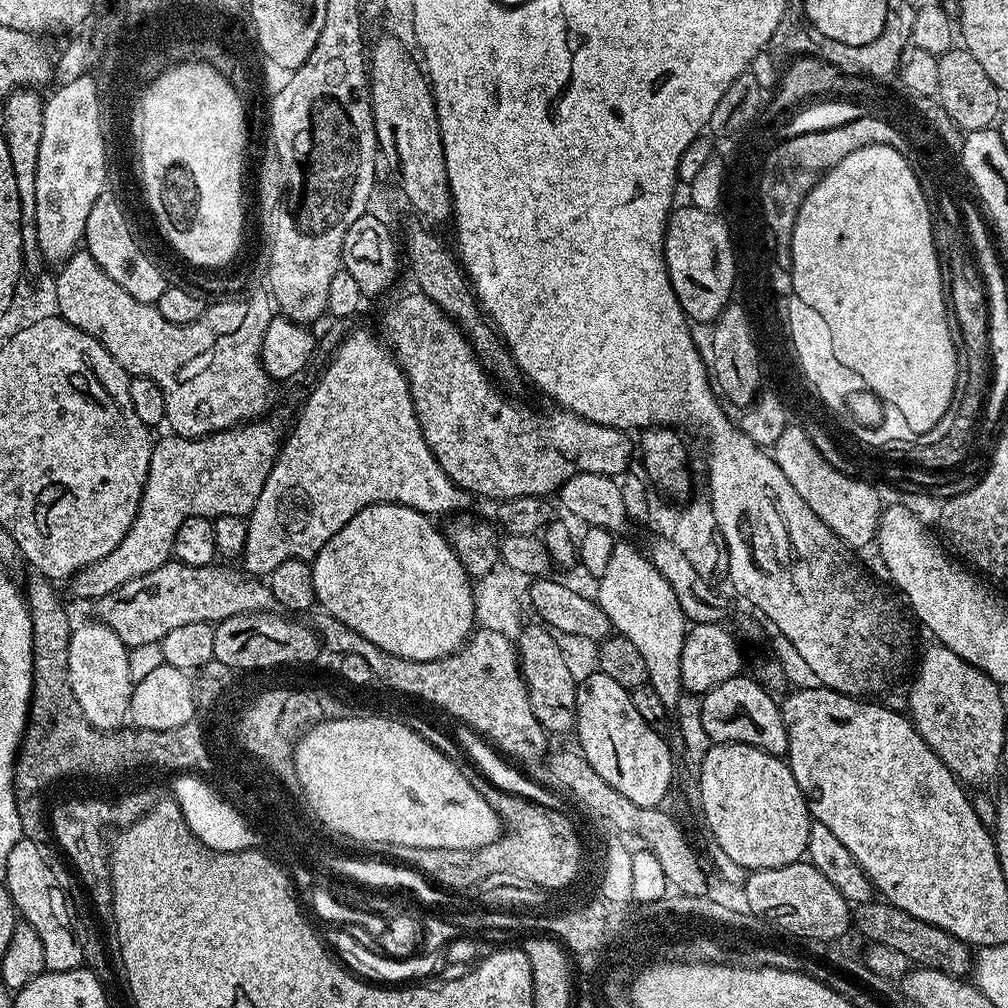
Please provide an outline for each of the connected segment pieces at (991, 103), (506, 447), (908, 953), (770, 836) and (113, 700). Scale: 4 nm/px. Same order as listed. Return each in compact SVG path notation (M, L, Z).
M953 46L946 54L936 57L938 62L938 94L935 99L946 110L950 118L964 134L983 128L991 128L1001 115L1000 99L1002 93L990 82L990 74L982 70L978 58L963 46Z
M418 290L402 297L381 318L380 328L384 331L383 339L408 380L417 420L434 458L442 470L446 470L448 477L462 490L471 492L473 497L485 496L493 502L527 496L548 498L559 493L560 487L580 472L620 478L631 466L632 455L637 455L637 441L633 437L631 440L627 431L583 420L578 414L559 406L553 407L553 412L523 408L518 404L520 402L501 392L476 361L468 339L460 333L458 325Z
M873 898L870 903L855 905L853 927L866 938L867 943L897 950L906 956L909 963L917 967L937 969L939 972L957 978L967 977L973 971L974 954L969 945L932 923L914 918L904 910L898 910L888 901Z
M713 743L704 760L698 764L698 770L700 770L698 785L702 794L702 820L708 823L708 828L712 831L709 832L711 839L716 840L718 846L722 846L722 850L726 850L726 854L730 854L730 858L734 858L736 865L745 870L777 868L778 866L797 863L807 853L810 826L814 821L808 814L808 803L804 801L804 795L798 786L798 782L794 782L794 774L789 770L787 763L781 757L772 756L769 752L764 752L760 748L746 746L745 744Z
M94 620L73 627L70 646L67 648L67 670L71 692L83 716L104 731L116 731L128 720L132 685L130 678L129 649L109 627Z

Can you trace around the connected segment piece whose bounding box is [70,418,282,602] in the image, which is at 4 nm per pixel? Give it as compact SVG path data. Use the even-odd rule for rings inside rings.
M257 418L251 422L245 422L235 428L228 428L226 431L212 432L210 435L199 438L178 436L168 434L168 437L159 438L153 443L150 466L148 467L148 477L144 483L144 493L140 499L140 505L136 511L134 522L130 526L130 530L122 538L122 542L118 542L118 546L114 550L110 550L110 554L106 554L106 558L102 558L98 562L94 562L89 568L84 568L77 572L74 579L71 581L70 587L76 596L81 596L84 600L99 601L101 598L111 597L114 590L118 590L118 586L122 586L126 582L130 582L134 578L142 578L142 574L150 574L150 570L158 570L158 566L168 563L173 559L174 553L174 534L178 534L178 526L182 526L182 522L186 522L186 518L194 518L195 516L215 517L217 514L226 515L234 514L236 516L249 517L254 510L254 506L258 502L258 494L262 494L262 486L266 482L266 478L270 474L271 468L275 464L276 456L279 455L282 445L282 434L272 424L267 424L269 421L264 418Z

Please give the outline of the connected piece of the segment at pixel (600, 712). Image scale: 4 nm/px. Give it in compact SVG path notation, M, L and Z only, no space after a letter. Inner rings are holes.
M600 671L580 682L576 690L574 736L580 739L578 748L584 760L590 762L598 778L610 782L610 786L614 786L618 794L623 794L625 798L630 798L630 802L643 808L658 808L665 803L663 800L667 798L668 791L672 788L672 752L668 749L667 742L660 737L663 735L657 729L650 727L646 718L638 714L638 710L634 710L632 693L629 689L618 686L614 678L606 678L606 674Z

